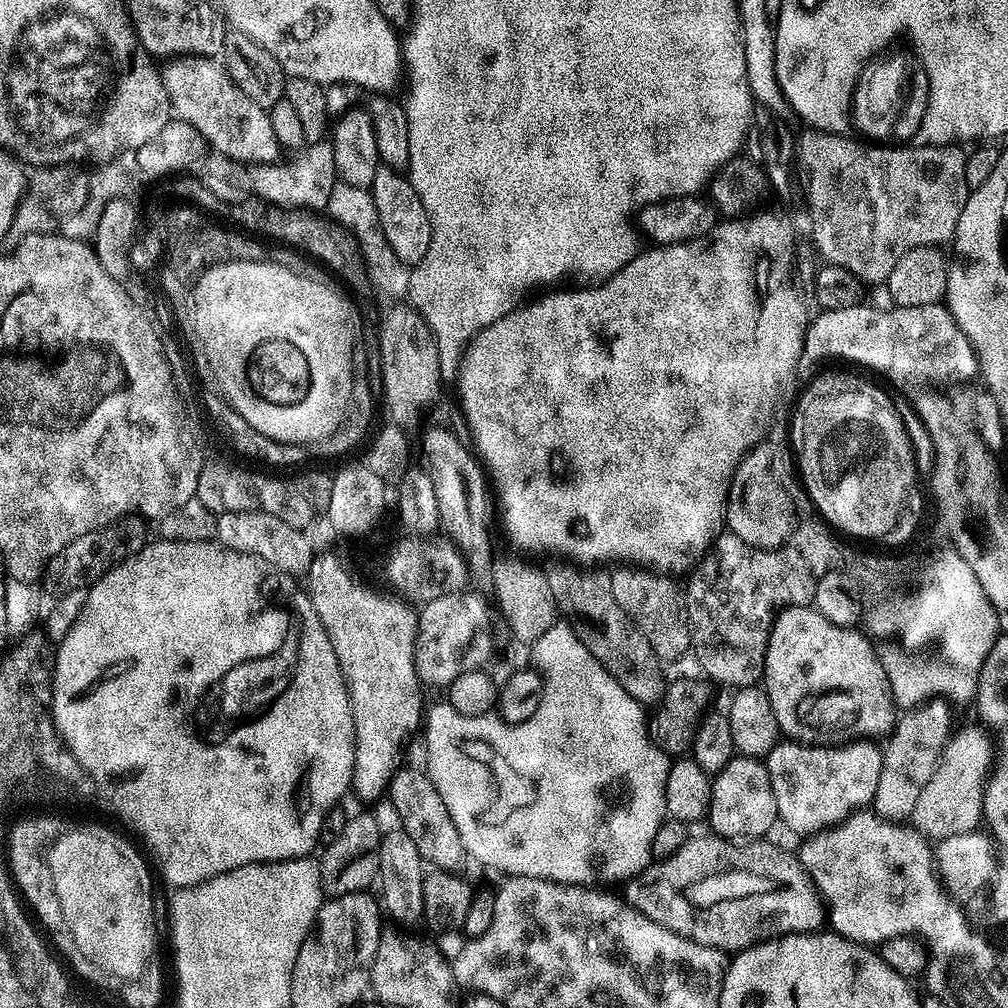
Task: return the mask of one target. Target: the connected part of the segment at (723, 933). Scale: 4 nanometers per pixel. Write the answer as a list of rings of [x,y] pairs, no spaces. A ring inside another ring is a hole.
[[[693,835],[682,850],[670,858],[653,862],[644,871],[627,881],[626,899],[646,918],[666,926],[682,938],[690,938],[702,946],[717,948],[725,954],[745,952],[764,940],[777,940],[793,932],[818,932],[826,924],[826,901],[816,889],[816,884],[800,864],[799,855],[787,852],[776,844],[767,844],[764,838],[747,842],[725,840],[723,836]]]

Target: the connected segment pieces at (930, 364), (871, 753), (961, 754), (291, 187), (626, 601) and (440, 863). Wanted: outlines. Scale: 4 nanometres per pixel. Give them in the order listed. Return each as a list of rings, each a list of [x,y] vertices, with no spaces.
[[[861,302],[842,310],[821,311],[821,316],[813,315],[804,335],[804,356],[813,356],[816,360],[837,356],[876,372],[917,376],[920,382],[962,382],[966,376],[977,375],[975,352],[943,303],[905,308],[889,306],[885,312],[866,305]]]
[[[781,742],[766,757],[770,786],[774,786],[776,814],[781,825],[785,824],[800,838],[835,828],[853,812],[867,809],[878,788],[878,774],[882,774],[883,751],[872,742],[849,742],[841,746],[817,746],[799,742]]]
[[[983,727],[964,728],[961,732],[953,731],[947,743],[940,751],[940,761],[936,764],[934,774],[930,774],[930,782],[922,786],[922,794],[918,794],[918,802],[910,817],[911,827],[929,841],[954,838],[954,834],[975,832],[981,827],[984,814],[984,785],[990,771],[990,736]]]
[[[323,140],[297,151],[292,160],[270,161],[251,167],[253,193],[267,203],[286,208],[311,208],[322,210],[327,207],[330,191],[338,183],[334,166],[334,150],[331,141]]]
[[[616,570],[611,573],[614,598],[621,604],[622,610],[628,612],[630,619],[638,630],[646,636],[647,642],[661,662],[680,660],[689,655],[692,646],[692,631],[688,625],[688,608],[684,605],[684,592],[666,574],[655,574],[650,570]]]
[[[399,769],[389,784],[388,800],[394,807],[404,830],[409,834],[423,861],[429,862],[433,867],[443,868],[447,871],[457,871],[462,860],[466,858],[462,840],[455,829],[454,820],[450,818],[450,812],[446,804],[442,802],[442,796],[435,790],[431,779],[421,769]]]

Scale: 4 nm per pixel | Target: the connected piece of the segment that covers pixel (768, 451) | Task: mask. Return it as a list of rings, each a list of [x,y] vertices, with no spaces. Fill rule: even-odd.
[[[761,442],[748,451],[744,461],[736,467],[728,491],[727,531],[756,548],[779,548],[787,545],[797,519],[791,488],[792,480],[794,484],[793,457],[785,445],[784,449],[780,444],[768,443]]]

